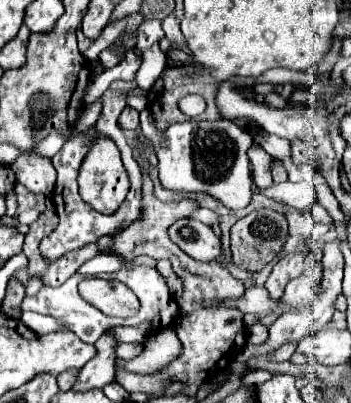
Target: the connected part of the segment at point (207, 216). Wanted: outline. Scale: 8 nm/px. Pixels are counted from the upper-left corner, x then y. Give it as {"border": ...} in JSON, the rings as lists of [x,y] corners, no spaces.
{"border":[[[203,207],[203,209],[199,209],[197,213],[193,213],[191,217],[195,217],[195,219],[199,219],[199,221],[203,221],[203,223],[207,223],[207,225],[219,225],[219,215],[215,213],[215,211],[211,211],[211,209],[207,209],[207,207]]]}

